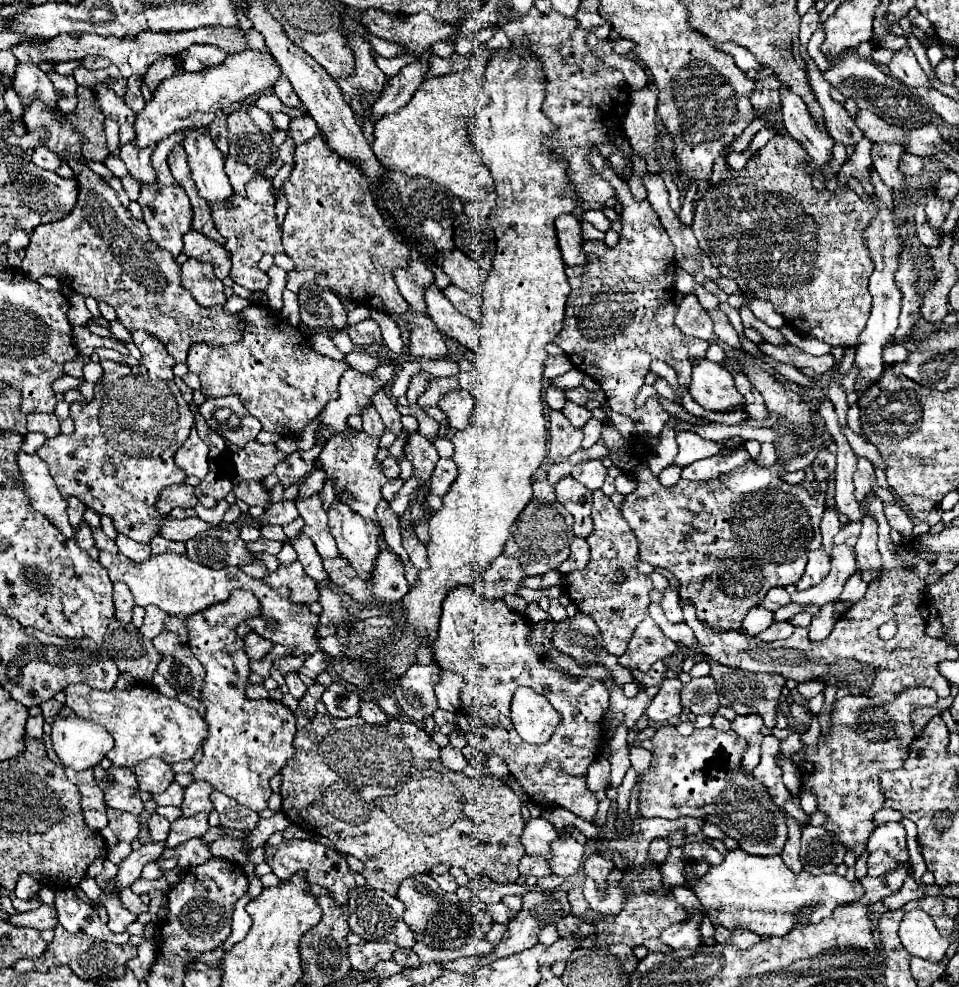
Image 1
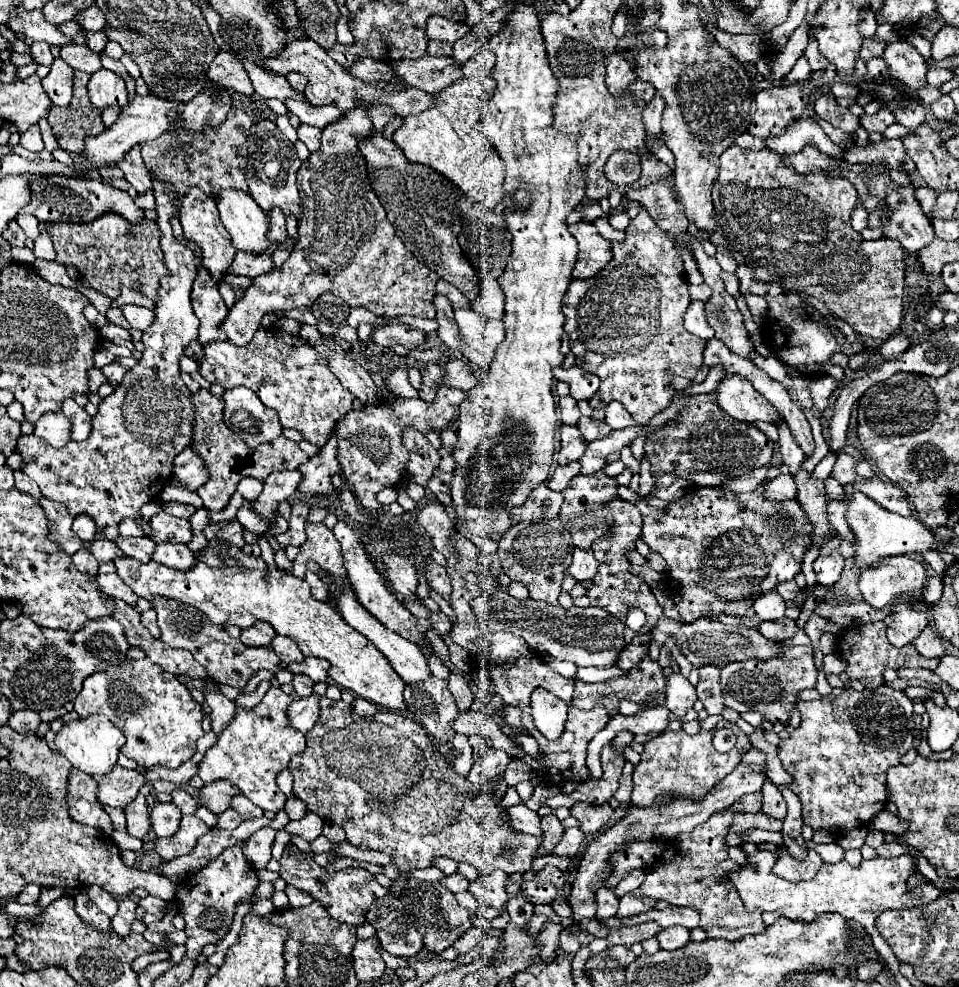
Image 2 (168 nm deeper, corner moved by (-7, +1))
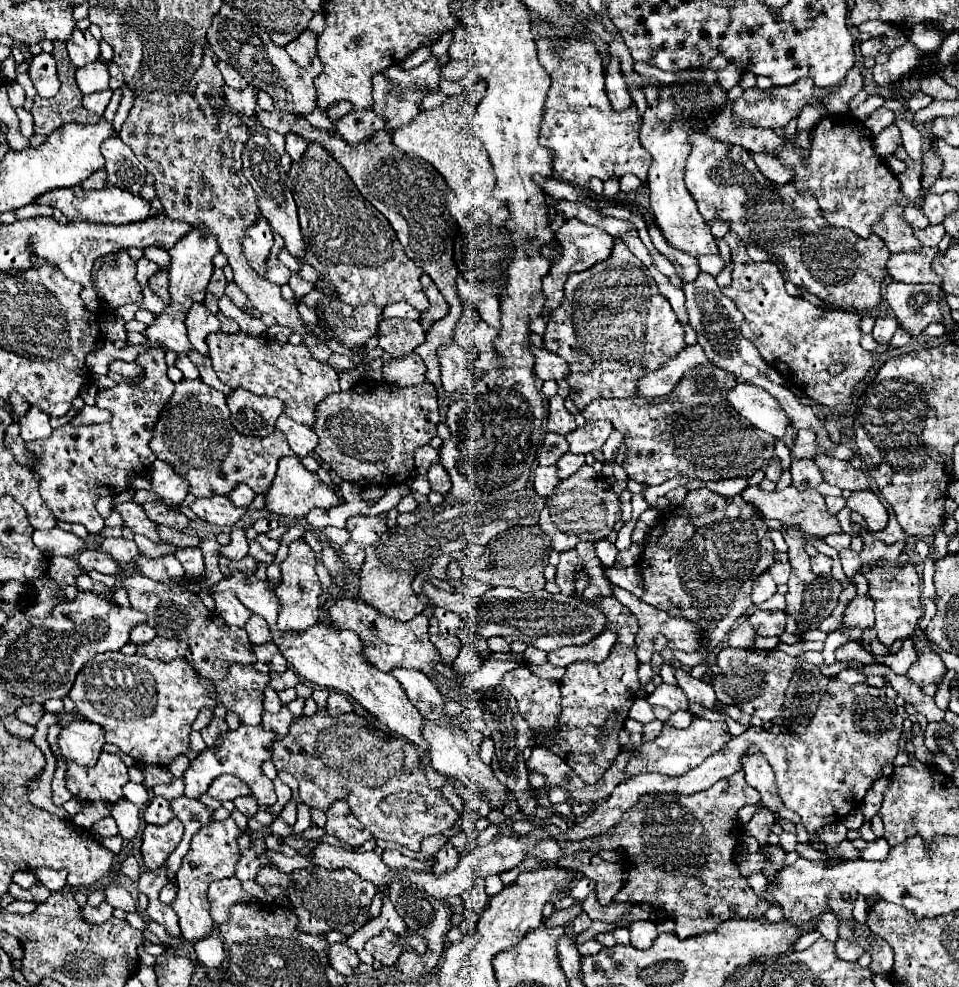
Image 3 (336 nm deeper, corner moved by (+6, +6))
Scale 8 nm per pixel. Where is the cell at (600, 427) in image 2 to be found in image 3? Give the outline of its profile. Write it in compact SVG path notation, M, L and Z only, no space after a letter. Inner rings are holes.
M598 420L592 424L584 424L582 428L576 428L566 434L566 440L570 444L570 452L574 454L588 454L594 450L600 450L606 438L612 432L612 424L606 420Z

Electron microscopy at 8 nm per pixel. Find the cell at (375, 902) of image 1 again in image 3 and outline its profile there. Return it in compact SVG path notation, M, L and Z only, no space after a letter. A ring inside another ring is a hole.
M382 930L378 936L370 938L364 948L374 956L374 960L382 962L384 966L392 966L404 950L404 946L398 940L400 940L400 936L396 932Z

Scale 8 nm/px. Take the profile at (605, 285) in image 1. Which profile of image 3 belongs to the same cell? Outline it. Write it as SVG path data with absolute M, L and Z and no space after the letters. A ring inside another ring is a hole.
M614 238L612 254L606 260L584 272L568 276L562 304L546 322L544 346L570 364L570 378L566 378L572 390L570 398L578 410L584 410L592 400L598 398L636 398L640 378L656 372L662 364L674 358L686 348L686 342L680 322L674 318L668 300L660 294L658 284L650 276L648 268L632 254L622 238Z

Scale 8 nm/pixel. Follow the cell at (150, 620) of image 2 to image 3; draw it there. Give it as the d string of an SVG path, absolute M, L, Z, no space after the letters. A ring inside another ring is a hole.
M140 622L138 626L132 628L132 632L130 632L130 642L134 642L134 644L146 644L146 642L150 642L154 636L156 636L154 630L152 630L146 622Z

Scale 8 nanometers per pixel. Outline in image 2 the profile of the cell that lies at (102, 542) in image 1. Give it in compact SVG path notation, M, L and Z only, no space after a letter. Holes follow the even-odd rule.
M95 539L91 545L89 545L89 551L93 553L93 557L101 563L101 561L115 561L119 557L125 557L123 551L119 551L119 547L113 543L113 541L107 541L107 539Z

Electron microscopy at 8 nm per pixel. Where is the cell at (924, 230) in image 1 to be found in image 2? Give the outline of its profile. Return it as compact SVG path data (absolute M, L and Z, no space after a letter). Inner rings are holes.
M921 187L921 189L917 189L915 191L915 199L919 201L919 205L923 207L923 211L925 213L929 213L929 209L933 207L933 203L935 203L935 199L937 199L937 195L935 195L935 191L931 191L929 187Z

